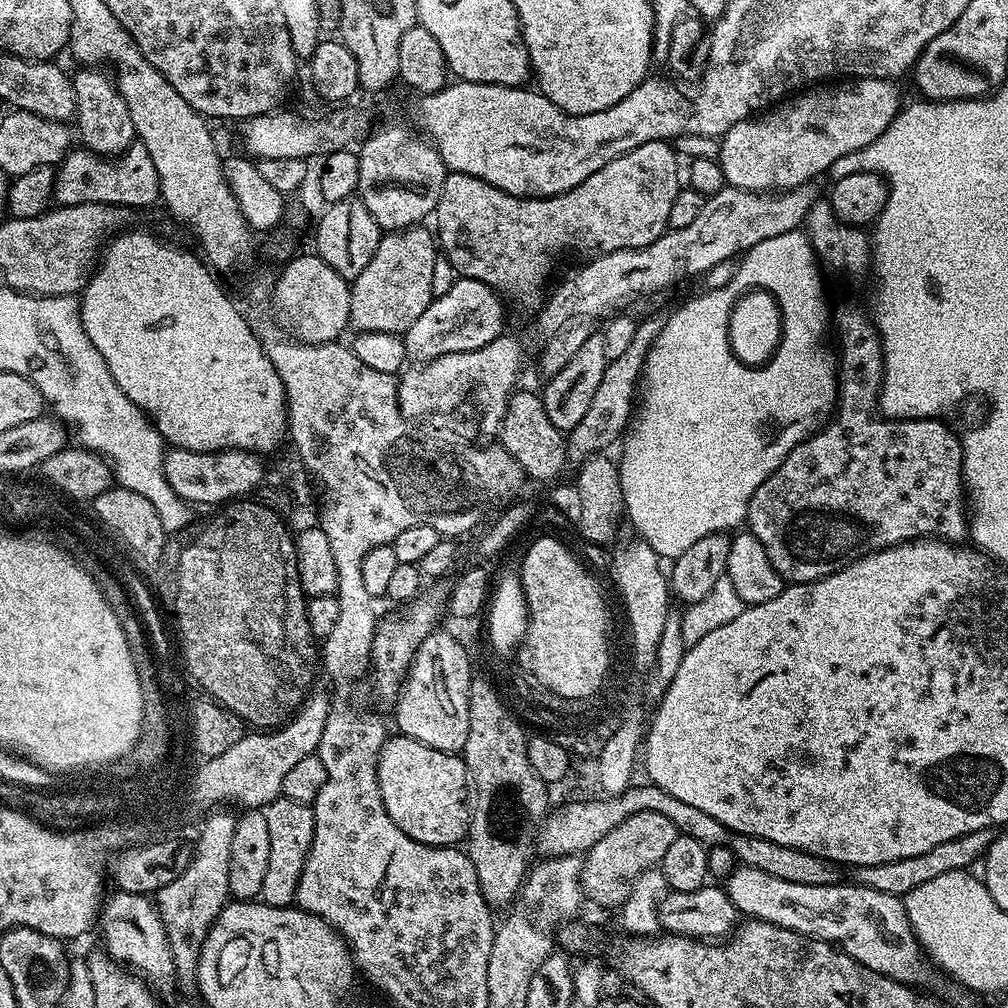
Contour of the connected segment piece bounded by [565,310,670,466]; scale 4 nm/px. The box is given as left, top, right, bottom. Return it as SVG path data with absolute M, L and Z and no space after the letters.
M662 310L650 315L646 320L640 320L635 328L633 341L626 346L620 357L609 360L601 385L594 394L586 415L577 426L567 433L565 444L567 446L568 461L573 465L584 463L589 456L599 455L608 450L608 446L616 443L623 437L632 420L634 412L634 397L638 390L638 381L641 379L645 358L657 340L658 334L669 318L669 311Z

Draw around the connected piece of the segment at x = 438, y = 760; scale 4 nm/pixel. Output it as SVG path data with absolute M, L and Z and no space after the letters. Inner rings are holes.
M389 735L378 758L378 790L382 790L386 814L390 814L390 818L394 818L394 826L410 834L410 838L423 844L456 846L467 837L468 826L472 822L470 781L468 768L459 755L434 750L409 736Z

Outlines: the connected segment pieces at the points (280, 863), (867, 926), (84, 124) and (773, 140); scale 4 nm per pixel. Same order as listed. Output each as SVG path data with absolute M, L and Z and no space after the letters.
M281 794L271 800L263 811L266 814L266 827L270 830L270 863L266 865L266 878L262 882L259 899L275 908L287 908L295 905L298 882L310 854L314 838L312 809Z
M736 866L729 874L726 891L741 917L765 920L774 926L782 926L786 930L801 932L804 936L813 936L816 940L825 940L827 944L835 944L837 948L850 954L850 958L854 958L862 966L870 966L870 970L886 978L921 986L920 984L934 983L936 976L938 977L937 969L929 963L916 941L901 897L882 894L880 890L870 890L855 882L841 882L830 886L798 886L794 882L782 882L782 878L773 878L763 870L743 866Z
M84 66L79 71L72 76L72 85L76 91L74 124L80 127L79 143L99 156L119 156L136 140L130 110L126 110L126 102L116 89L115 79L107 71L96 66Z
M852 78L847 82L832 82L827 86L812 86L807 90L801 91L799 94L793 94L780 101L779 104L759 113L759 115L750 116L747 120L738 122L734 126L730 126L730 130L719 141L720 153L718 159L720 161L720 169L724 175L724 182L727 187L741 188L747 192L762 192L765 194L775 194L777 192L787 192L790 188L797 188L803 184L815 181L815 176L823 174L827 168L835 166L839 160L844 160L847 156L855 157L866 146L870 146L870 142L874 142L886 130L886 126L890 126L890 122L900 113L902 107L902 99L900 100L900 88L896 80L883 80L882 78Z

